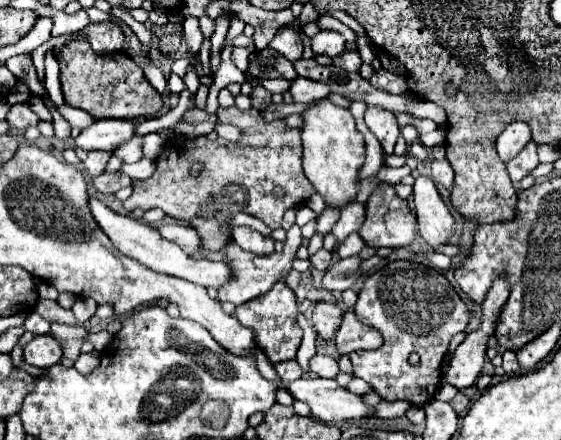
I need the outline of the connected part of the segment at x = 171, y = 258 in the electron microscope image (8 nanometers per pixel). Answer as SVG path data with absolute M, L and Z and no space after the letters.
M88 197L88 207L90 207L90 213L92 213L94 221L100 223L100 229L108 235L108 239L114 243L114 247L118 251L122 251L124 255L128 255L128 257L140 261L142 265L150 267L152 271L176 275L176 277L188 279L188 281L192 281L196 285L214 287L214 289L220 289L222 285L226 285L232 279L232 269L230 269L230 265L226 261L210 261L210 259L188 257L180 247L176 247L176 243L168 243L164 237L160 237L156 227L144 225L144 223L140 223L138 219L134 219L130 215L120 215L116 211L112 211L110 207L106 207L96 197Z

